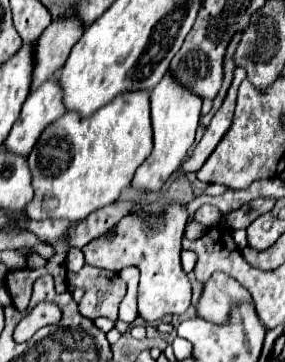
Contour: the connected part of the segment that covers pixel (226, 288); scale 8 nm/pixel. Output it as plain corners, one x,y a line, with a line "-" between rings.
215,273
203,285
203,293
199,297
199,303
195,305
195,311
201,319
223,323
227,319
229,307
235,303
253,303
253,299
233,277

